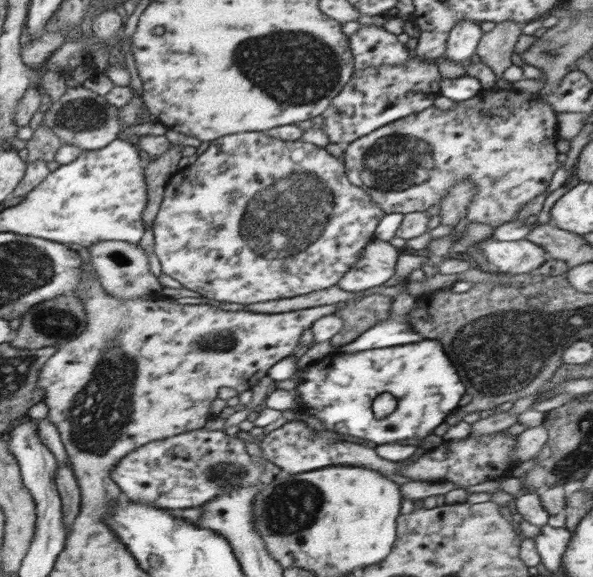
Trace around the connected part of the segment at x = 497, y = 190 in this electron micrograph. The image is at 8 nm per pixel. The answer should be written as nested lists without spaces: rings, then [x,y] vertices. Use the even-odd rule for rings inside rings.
[[[499,88],[483,89],[479,94],[460,102],[460,105],[444,111],[434,106],[417,112],[416,114],[410,114],[404,118],[399,118],[390,124],[385,124],[376,130],[373,130],[367,136],[362,136],[350,142],[346,147],[343,157],[343,163],[345,164],[346,174],[348,180],[363,188],[371,196],[373,201],[385,212],[385,214],[408,214],[413,212],[427,211],[432,205],[440,205],[441,198],[452,188],[452,185],[460,182],[472,182],[477,186],[477,195],[473,198],[473,201],[469,205],[469,211],[467,218],[472,222],[486,223],[493,227],[498,227],[504,222],[512,221],[516,218],[516,214],[524,207],[530,200],[536,198],[536,196],[545,192],[554,176],[554,172],[558,170],[561,163],[558,162],[558,151],[556,150],[555,143],[558,136],[557,126],[557,113],[552,110],[552,107],[544,102],[539,95],[534,96],[527,92],[519,92],[516,89],[500,90]]]

